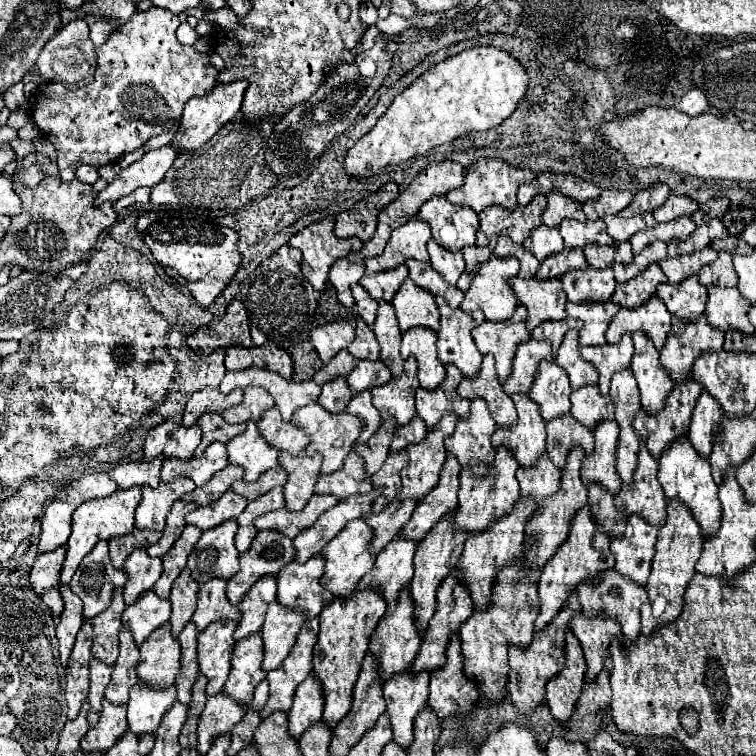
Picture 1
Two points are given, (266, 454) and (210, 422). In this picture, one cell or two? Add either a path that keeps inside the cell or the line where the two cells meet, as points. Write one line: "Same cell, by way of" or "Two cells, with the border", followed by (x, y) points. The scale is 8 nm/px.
Two cells, with the border (226, 443), (228, 443), (230, 439), (236, 438), (238, 435), (244, 433), (244, 431), (246, 431), (247, 429), (246, 423)

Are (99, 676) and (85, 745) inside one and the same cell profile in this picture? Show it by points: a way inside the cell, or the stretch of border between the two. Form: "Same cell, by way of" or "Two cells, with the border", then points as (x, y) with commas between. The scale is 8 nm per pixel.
Two cells, with the border (90, 727), (94, 726), (100, 720), (100, 713), (103, 709), (102, 703), (105, 698)

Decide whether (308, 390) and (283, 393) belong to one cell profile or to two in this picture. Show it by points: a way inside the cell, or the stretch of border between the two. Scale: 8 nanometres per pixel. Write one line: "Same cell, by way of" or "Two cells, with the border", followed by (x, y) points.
Same cell, by way of (296, 391)

